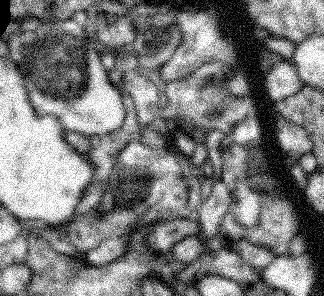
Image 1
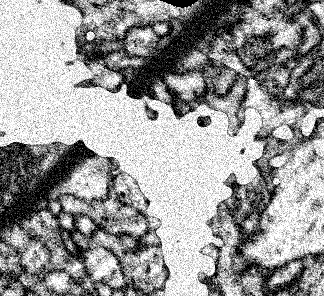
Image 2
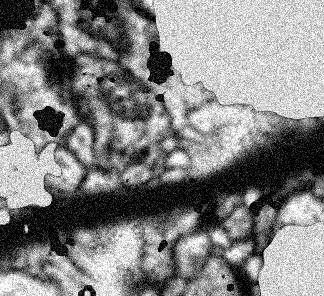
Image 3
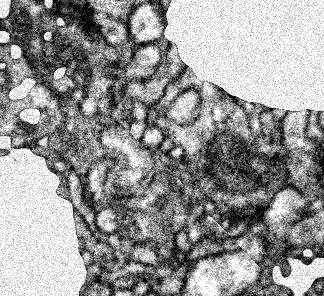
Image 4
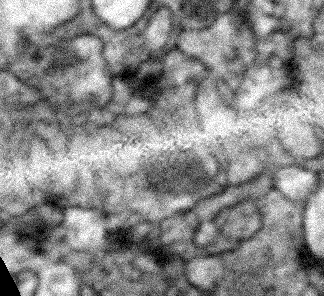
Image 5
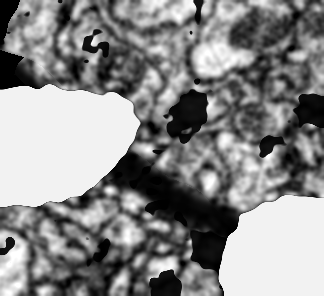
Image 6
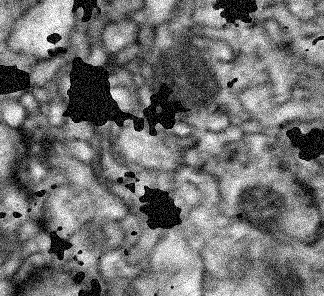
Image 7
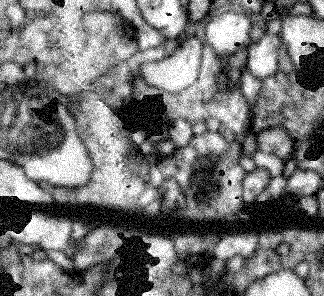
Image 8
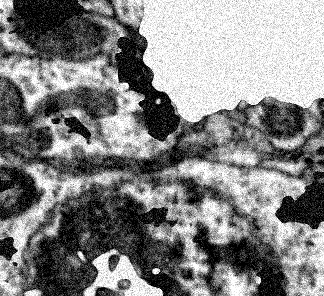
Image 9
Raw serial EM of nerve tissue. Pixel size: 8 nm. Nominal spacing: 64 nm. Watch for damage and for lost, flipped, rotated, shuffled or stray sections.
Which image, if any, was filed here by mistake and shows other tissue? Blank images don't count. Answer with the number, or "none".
9

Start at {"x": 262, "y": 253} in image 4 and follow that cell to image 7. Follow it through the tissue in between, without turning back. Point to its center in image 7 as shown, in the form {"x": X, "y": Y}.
{"x": 115, "y": 36}

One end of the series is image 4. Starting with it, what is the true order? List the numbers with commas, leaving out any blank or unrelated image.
4, 3, 7, 6, 1, 5, 8, 2

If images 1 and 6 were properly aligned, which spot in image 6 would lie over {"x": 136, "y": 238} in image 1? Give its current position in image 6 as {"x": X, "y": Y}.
{"x": 70, "y": 82}

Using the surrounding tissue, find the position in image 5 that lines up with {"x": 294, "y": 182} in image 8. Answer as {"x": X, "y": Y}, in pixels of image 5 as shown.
{"x": 195, "y": 261}

